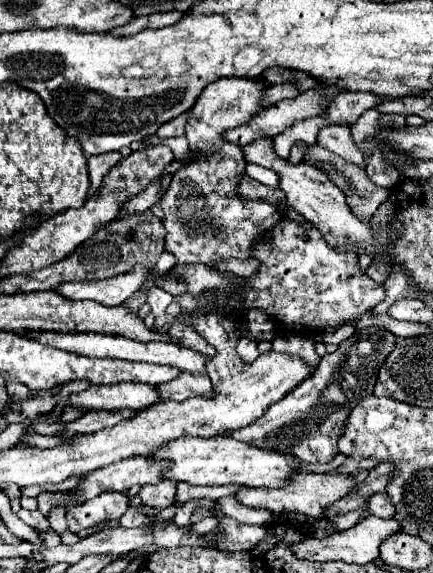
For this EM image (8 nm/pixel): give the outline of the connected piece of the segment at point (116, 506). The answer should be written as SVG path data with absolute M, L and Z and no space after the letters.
M102 492L100 496L82 502L66 512L66 522L72 532L92 528L104 520L118 520L128 508L128 496L122 492Z

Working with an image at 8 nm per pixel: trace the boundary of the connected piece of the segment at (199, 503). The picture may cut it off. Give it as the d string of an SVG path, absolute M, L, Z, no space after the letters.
M204 498L200 500L190 500L185 503L177 503L177 509L175 511L173 520L176 522L176 524L178 524L178 526L189 526L191 524L190 517L197 507L212 510L212 508L214 508L216 505L216 502L217 501L206 500Z

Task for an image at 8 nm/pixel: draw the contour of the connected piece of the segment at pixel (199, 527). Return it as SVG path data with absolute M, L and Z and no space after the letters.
M214 516L205 518L200 522L191 524L191 530L198 534L207 534L213 531L218 525L218 519Z

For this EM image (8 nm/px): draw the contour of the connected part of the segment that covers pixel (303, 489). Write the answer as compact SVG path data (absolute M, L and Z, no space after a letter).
M298 472L296 476L290 476L290 482L282 488L240 488L236 492L236 500L242 506L250 508L264 508L270 512L298 512L312 518L320 518L324 508L334 504L338 498L344 498L354 488L354 476L346 474L310 474L310 472Z

